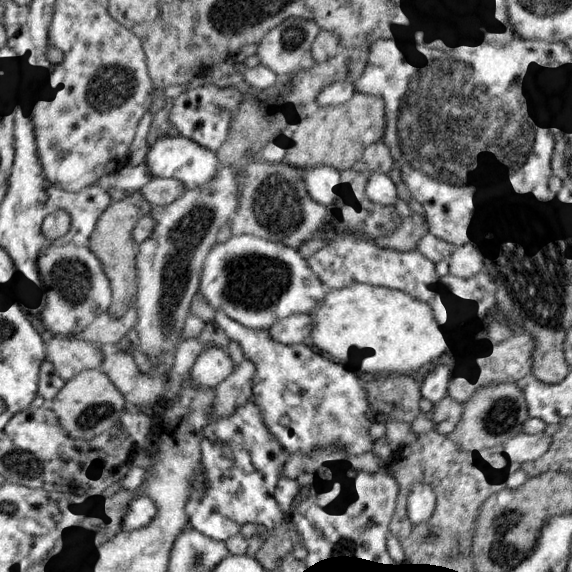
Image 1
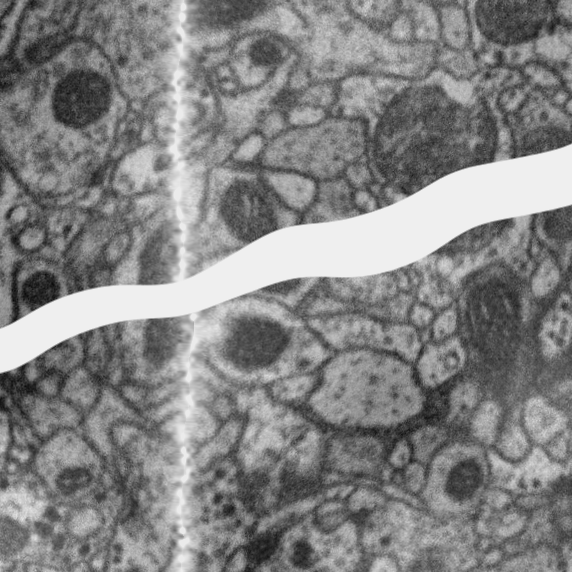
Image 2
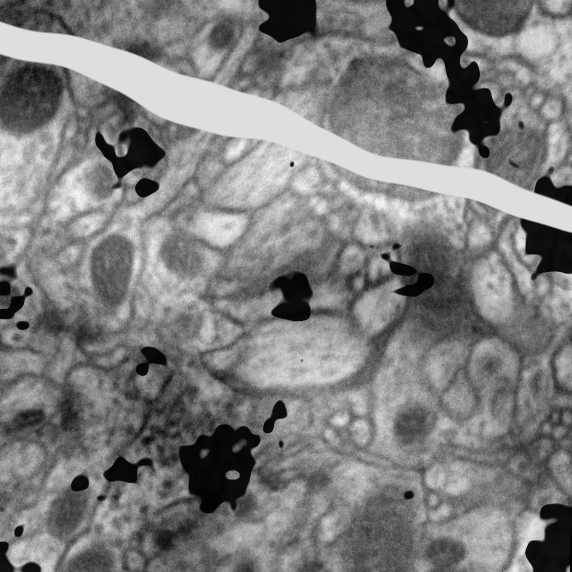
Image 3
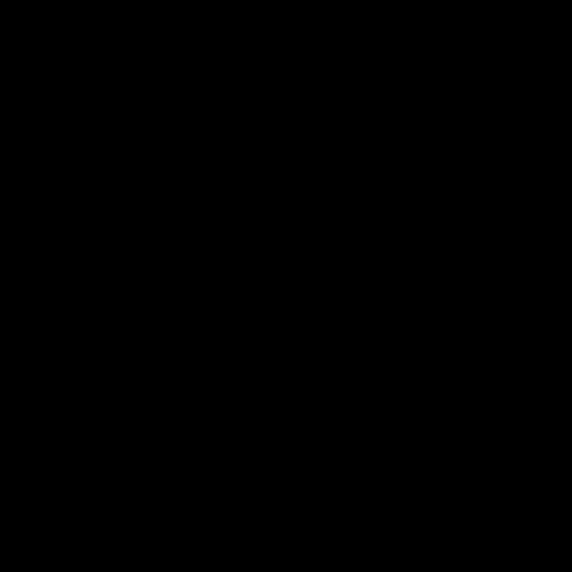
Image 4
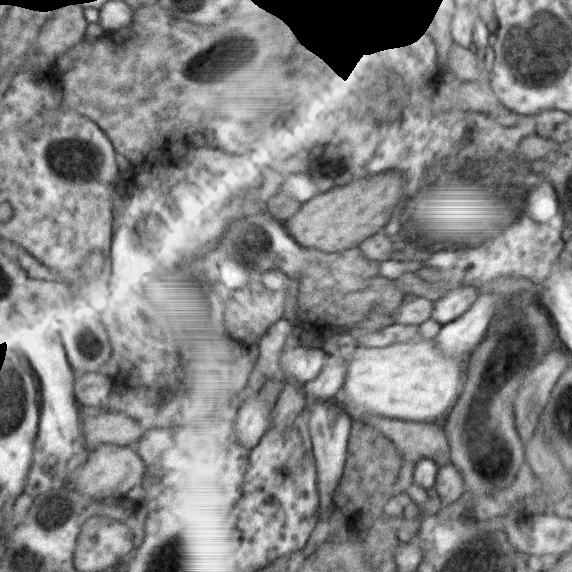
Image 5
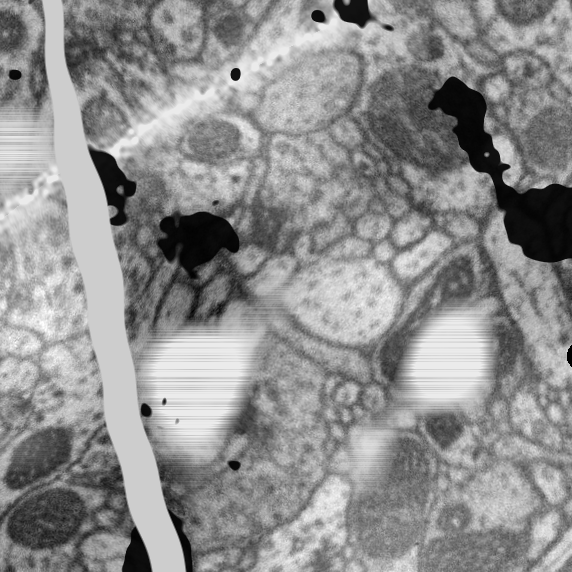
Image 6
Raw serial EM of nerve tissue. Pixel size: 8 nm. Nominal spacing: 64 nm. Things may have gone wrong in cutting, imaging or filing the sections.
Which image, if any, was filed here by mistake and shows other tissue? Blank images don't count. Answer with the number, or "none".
none

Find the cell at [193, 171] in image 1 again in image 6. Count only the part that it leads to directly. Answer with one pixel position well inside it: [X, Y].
[99, 110]

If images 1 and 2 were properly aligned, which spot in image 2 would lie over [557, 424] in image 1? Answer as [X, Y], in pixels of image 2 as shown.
[525, 498]

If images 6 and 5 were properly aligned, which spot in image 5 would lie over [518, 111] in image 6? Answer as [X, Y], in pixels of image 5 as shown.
[553, 164]

